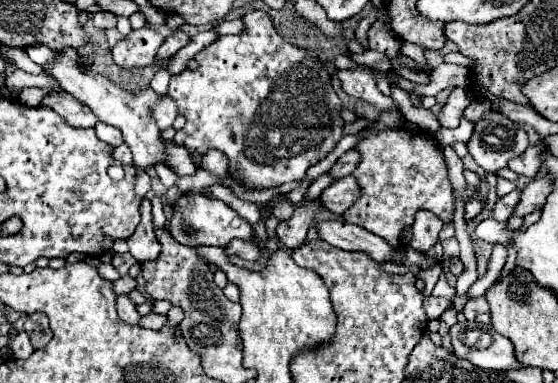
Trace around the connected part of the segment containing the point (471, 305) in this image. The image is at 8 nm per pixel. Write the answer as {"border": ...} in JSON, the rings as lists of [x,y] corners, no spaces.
{"border":[[[483,295],[481,296],[481,298],[469,300],[465,305],[463,314],[468,321],[474,321],[480,313],[487,313],[489,311],[489,304],[486,301],[485,296]]]}

